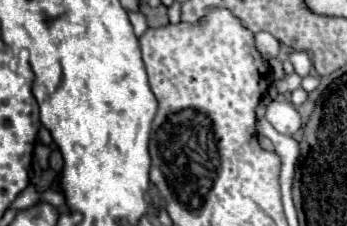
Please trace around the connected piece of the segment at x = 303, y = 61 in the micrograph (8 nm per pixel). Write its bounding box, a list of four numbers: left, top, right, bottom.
[290,52,312,78]

